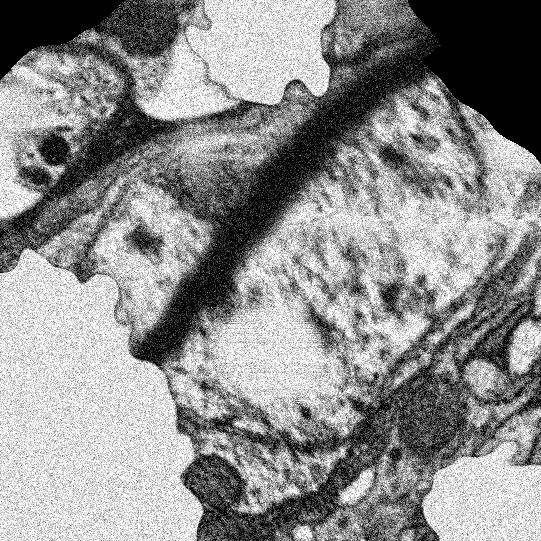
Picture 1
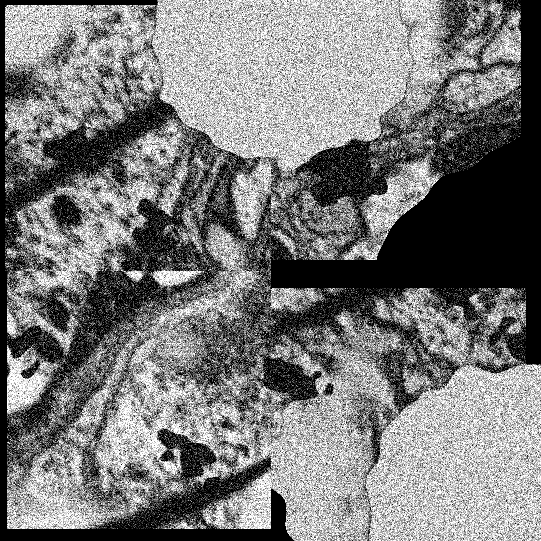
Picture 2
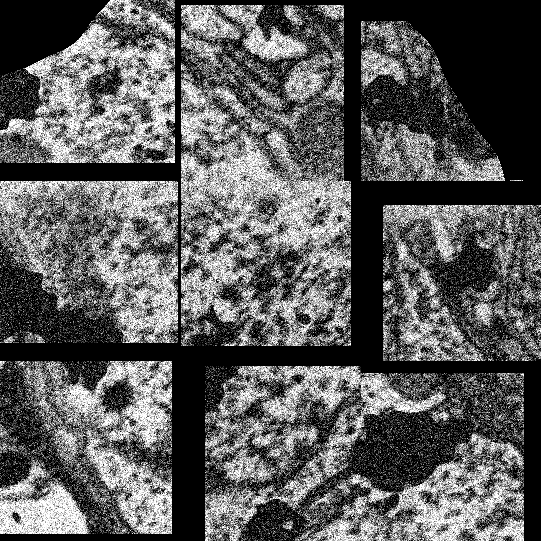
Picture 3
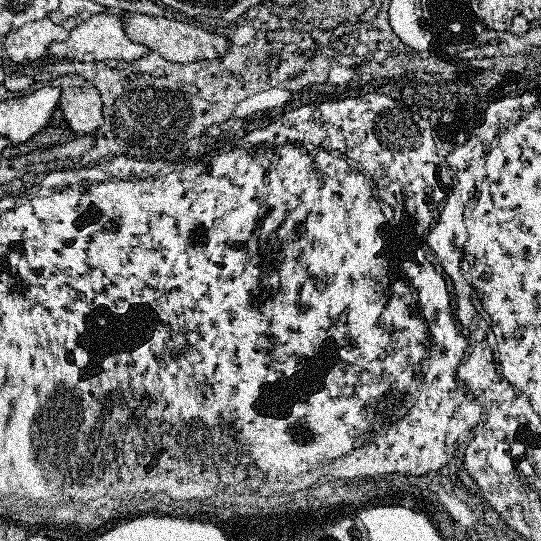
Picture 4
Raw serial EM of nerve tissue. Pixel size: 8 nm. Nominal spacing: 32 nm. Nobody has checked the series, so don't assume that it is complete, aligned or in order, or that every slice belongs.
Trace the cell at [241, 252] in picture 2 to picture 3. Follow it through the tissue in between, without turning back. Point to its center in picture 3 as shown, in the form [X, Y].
[309, 75]

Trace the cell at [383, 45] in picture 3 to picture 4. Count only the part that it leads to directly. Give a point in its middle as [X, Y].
[75, 9]

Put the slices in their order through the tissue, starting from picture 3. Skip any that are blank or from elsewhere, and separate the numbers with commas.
3, 4, 1, 2

